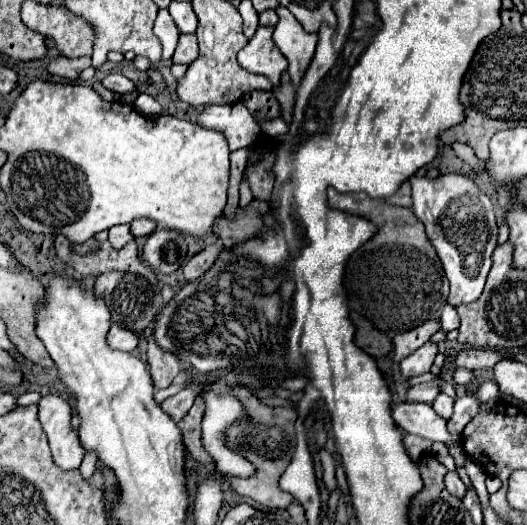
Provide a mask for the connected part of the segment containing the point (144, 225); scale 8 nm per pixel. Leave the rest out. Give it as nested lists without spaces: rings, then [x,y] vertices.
[[[132,220],[130,222],[132,236],[148,236],[154,230],[156,230],[156,224],[152,224],[152,220]]]

